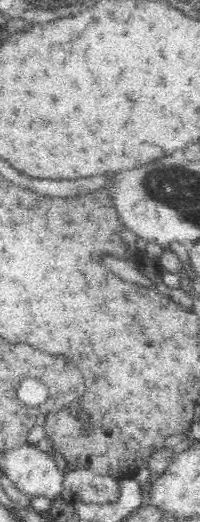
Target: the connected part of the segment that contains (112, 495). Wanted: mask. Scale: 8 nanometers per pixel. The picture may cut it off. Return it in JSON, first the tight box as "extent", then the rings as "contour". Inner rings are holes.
{"extent":[61,468,122,504],"contour":[[[84,468],[64,474],[62,484],[61,494],[68,502],[111,504],[119,500],[122,492],[118,479]]]}

